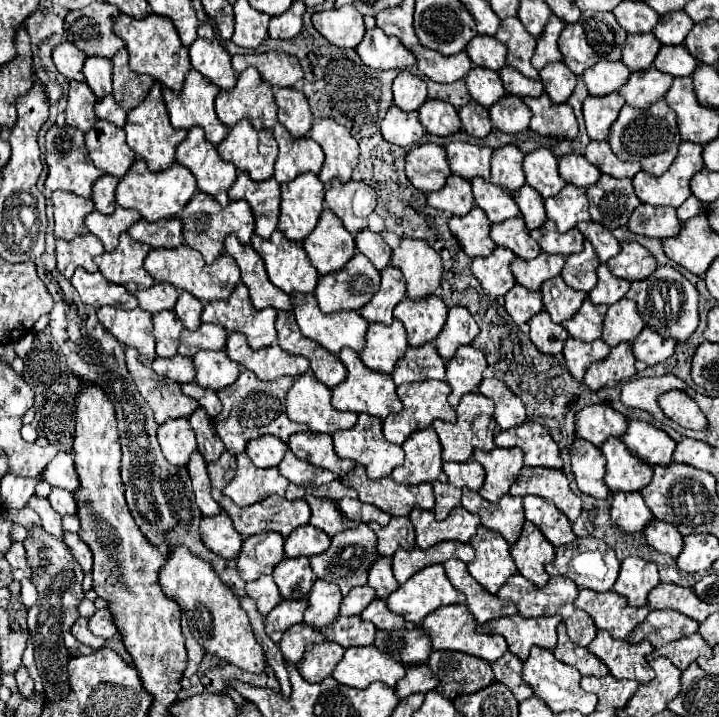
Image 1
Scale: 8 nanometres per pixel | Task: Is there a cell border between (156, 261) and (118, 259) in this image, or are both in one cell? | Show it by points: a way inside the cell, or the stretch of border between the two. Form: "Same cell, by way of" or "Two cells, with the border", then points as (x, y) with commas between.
Two cells, with the border (151, 249), (151, 251), (148, 253), (148, 256), (144, 259), (143, 266), (144, 269), (154, 278), (155, 283)

